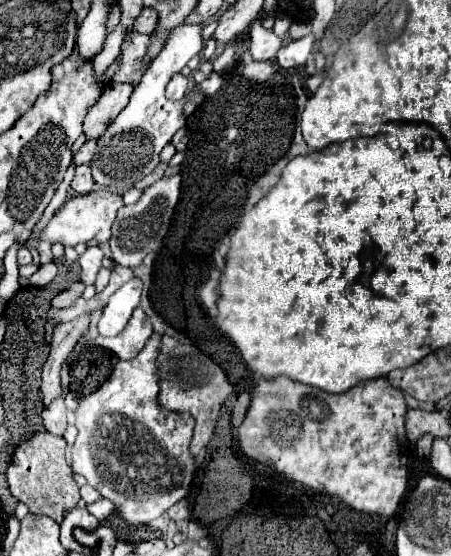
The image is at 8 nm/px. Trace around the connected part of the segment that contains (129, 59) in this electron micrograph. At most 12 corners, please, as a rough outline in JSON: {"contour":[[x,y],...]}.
{"contour":[[132,31],[120,46],[114,82],[138,86],[152,36]]}

